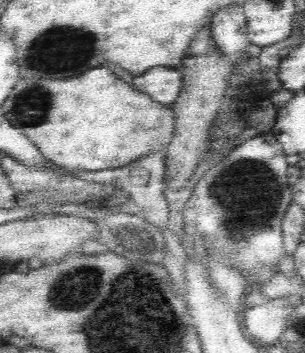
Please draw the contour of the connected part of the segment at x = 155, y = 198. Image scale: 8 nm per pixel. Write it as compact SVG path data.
M166 148L157 150L138 158L136 162L132 162L130 166L122 166L122 168L105 168L98 172L84 172L84 170L70 170L68 174L74 178L82 178L88 182L96 182L97 184L112 184L117 189L125 190L128 196L141 208L143 217L159 229L169 220L169 204L164 194L165 185L165 158Z

